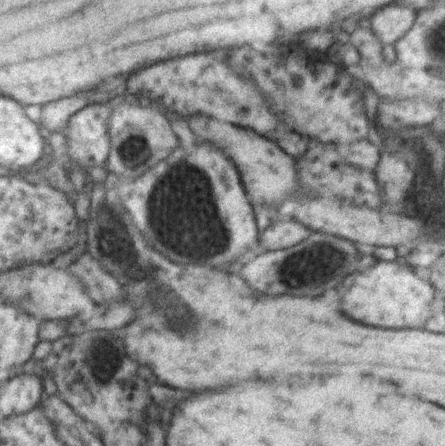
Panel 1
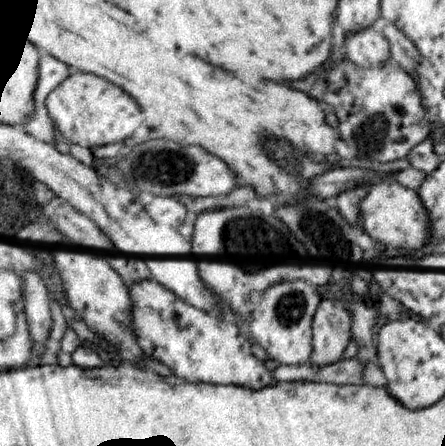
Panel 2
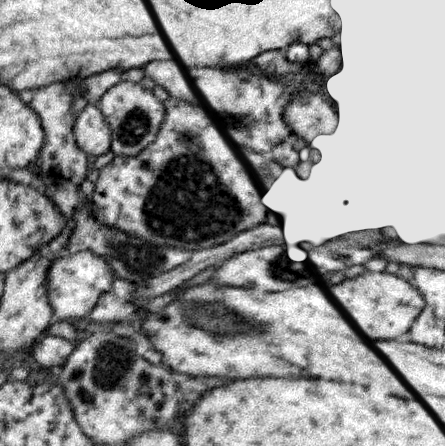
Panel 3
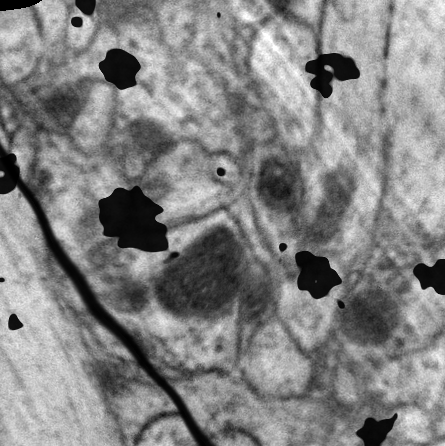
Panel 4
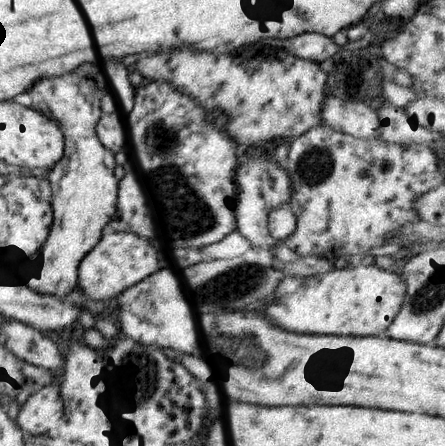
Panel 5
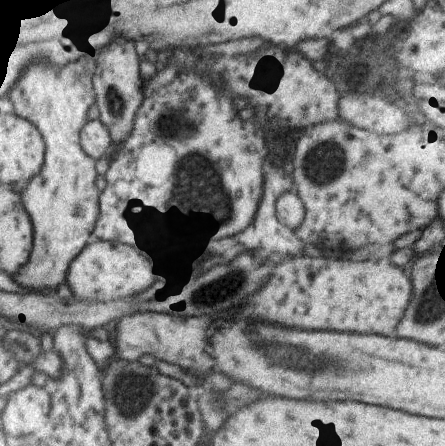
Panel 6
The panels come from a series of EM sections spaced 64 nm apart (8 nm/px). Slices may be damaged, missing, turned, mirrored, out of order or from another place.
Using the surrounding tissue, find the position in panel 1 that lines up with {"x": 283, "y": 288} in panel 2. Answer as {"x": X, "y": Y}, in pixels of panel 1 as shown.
{"x": 143, "y": 156}

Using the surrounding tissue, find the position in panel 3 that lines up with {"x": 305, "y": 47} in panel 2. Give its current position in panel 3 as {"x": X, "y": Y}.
{"x": 205, "y": 421}

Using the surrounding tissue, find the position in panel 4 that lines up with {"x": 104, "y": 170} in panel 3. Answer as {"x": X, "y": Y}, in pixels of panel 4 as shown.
{"x": 177, "y": 369}

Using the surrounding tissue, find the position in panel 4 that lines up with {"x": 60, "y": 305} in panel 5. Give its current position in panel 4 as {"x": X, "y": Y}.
{"x": 308, "y": 404}

